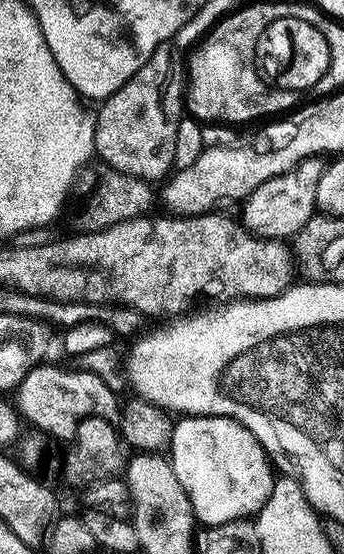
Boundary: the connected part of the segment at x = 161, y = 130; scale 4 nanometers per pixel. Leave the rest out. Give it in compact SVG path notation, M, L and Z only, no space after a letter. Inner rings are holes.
M174 44L159 45L149 59L113 95L98 106L95 152L108 169L152 183L172 172L179 120L185 115L185 57Z

